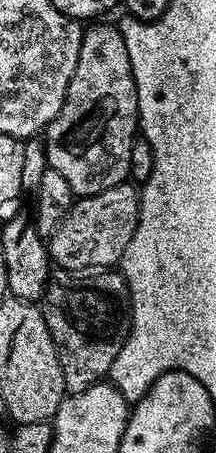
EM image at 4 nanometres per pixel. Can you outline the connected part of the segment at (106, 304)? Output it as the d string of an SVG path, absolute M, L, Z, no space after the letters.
M112 267L92 271L87 275L76 271L53 272L42 298L42 312L60 360L65 390L69 394L81 393L86 391L86 387L105 380L114 359L118 359L118 351L122 351L126 343L129 329L132 328L128 284L123 273Z

